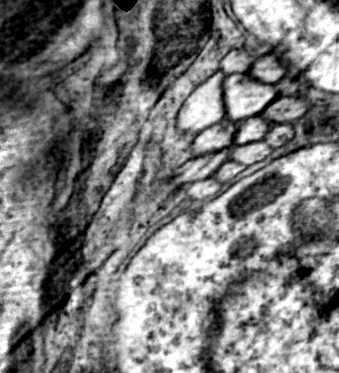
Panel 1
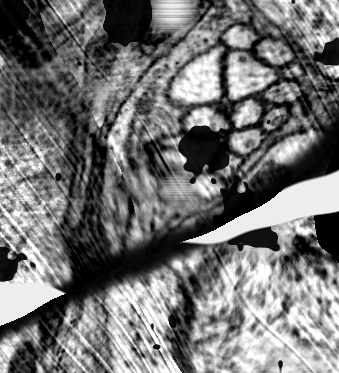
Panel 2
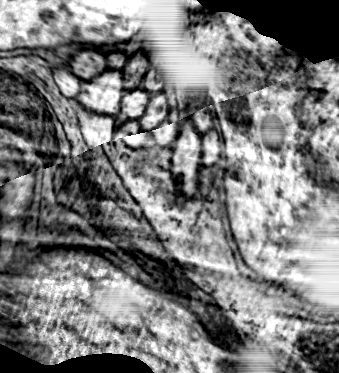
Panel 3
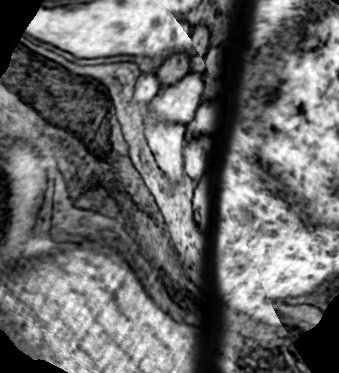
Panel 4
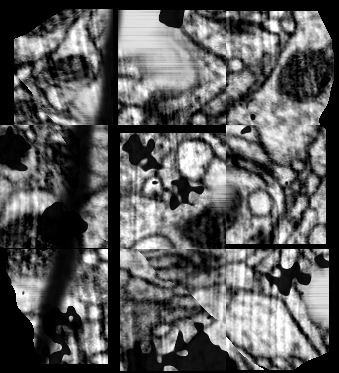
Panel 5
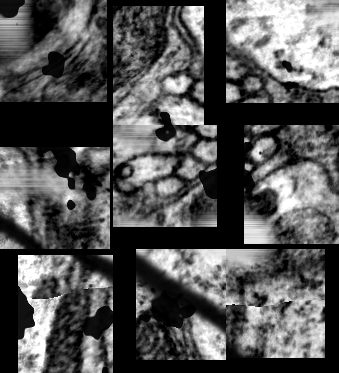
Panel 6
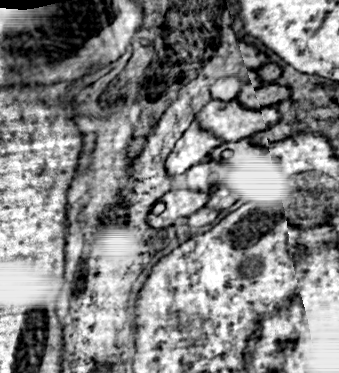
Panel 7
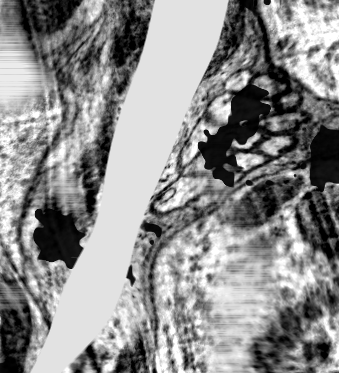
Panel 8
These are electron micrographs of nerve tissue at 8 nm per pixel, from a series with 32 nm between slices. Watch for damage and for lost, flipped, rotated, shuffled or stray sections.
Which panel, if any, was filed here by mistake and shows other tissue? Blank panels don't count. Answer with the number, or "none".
5

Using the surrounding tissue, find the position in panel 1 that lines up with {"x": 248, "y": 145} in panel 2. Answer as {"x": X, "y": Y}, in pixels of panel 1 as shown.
{"x": 251, "y": 158}

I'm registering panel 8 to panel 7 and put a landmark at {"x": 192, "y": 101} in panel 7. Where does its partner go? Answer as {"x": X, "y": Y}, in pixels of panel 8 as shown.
{"x": 208, "y": 93}

